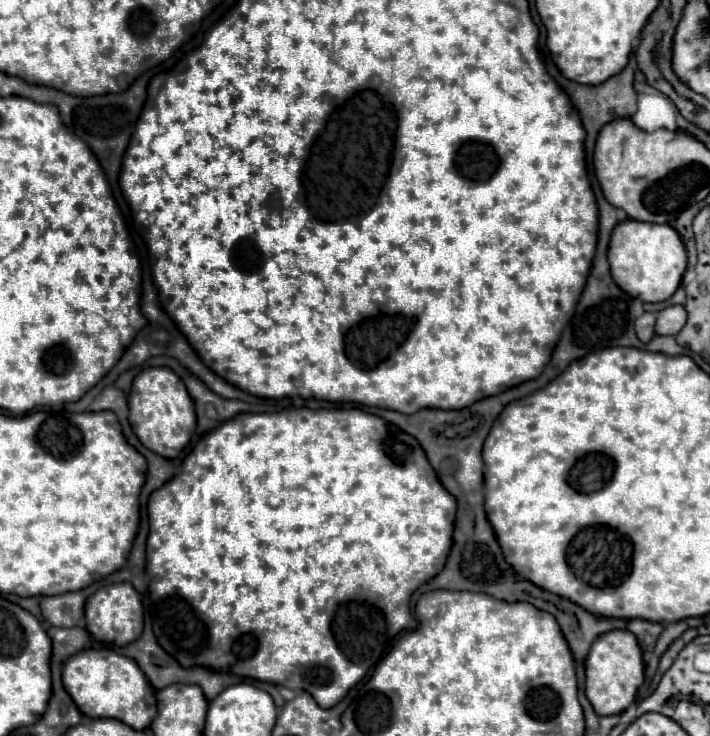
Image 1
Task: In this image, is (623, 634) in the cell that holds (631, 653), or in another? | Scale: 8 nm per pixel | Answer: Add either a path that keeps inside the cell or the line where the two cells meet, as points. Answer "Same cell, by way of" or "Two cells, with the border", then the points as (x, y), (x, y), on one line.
Same cell, by way of (628, 644)

